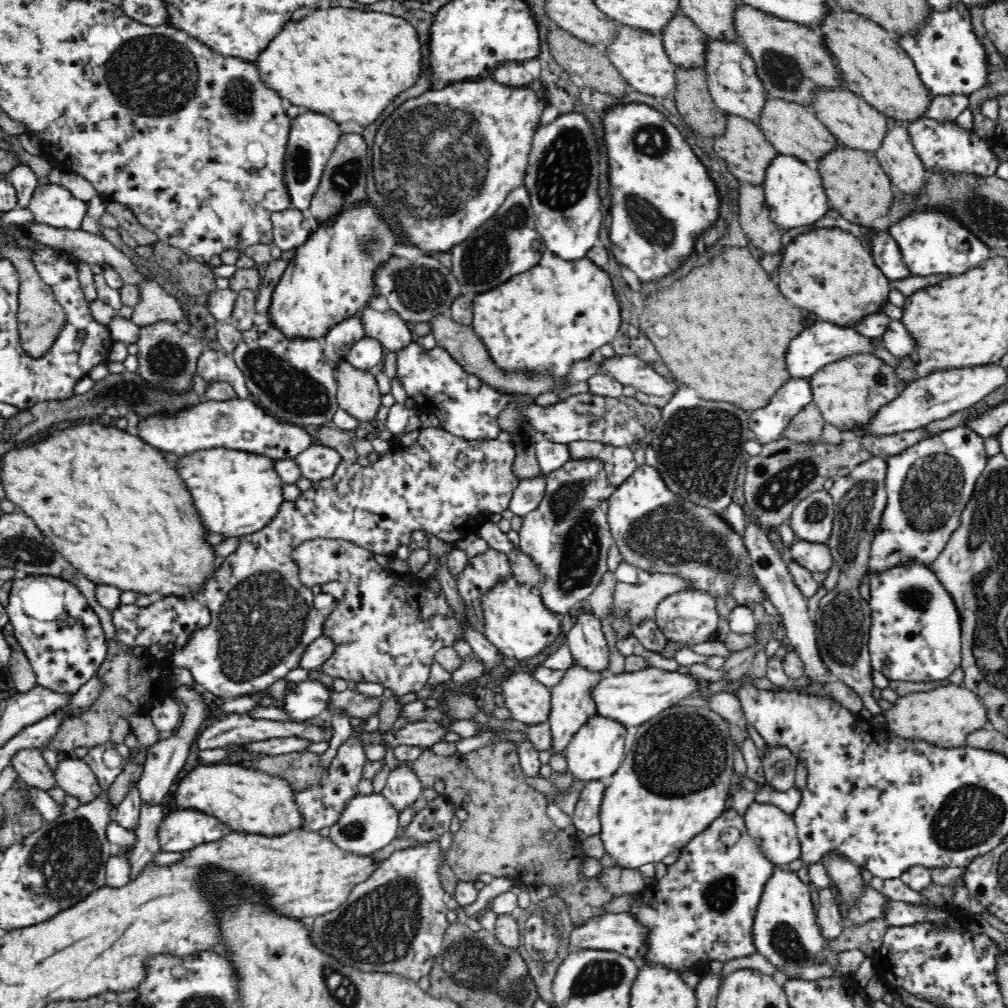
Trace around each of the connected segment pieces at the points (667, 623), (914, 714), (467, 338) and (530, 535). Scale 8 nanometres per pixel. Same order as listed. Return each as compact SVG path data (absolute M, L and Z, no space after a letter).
M704 588L671 594L658 606L655 622L667 639L681 641L683 646L700 644L706 641L708 634L716 631L719 622L716 603L716 598Z
M951 684L938 687L929 692L912 692L899 697L882 715L886 718L886 728L898 739L924 742L938 748L959 748L964 744L966 734L987 727L984 720L984 708L980 708L980 700L972 696L961 685Z
M438 314L426 320L426 322L430 322L430 334L436 339L436 347L442 348L464 371L477 376L480 382L485 382L494 390L505 395L531 394L534 397L548 391L558 392L558 390L554 390L556 383L552 383L552 380L544 378L544 375L524 378L524 375L501 374L500 370L497 370L496 365L492 363L488 351L485 351L485 347L481 343L480 338L474 333L471 325L456 322L450 314Z
M598 457L568 458L560 468L546 475L540 504L523 516L516 550L535 568L535 581L530 588L540 595L544 607L554 615L563 614L569 618L583 606L583 601L598 587L600 576L608 570L605 556L614 539L608 528L607 506L615 488L608 481L605 463Z

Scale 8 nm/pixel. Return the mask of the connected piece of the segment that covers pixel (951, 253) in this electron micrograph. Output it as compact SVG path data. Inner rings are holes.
M930 212L911 216L911 218L894 224L890 227L890 233L897 244L901 263L908 272L907 277L914 279L923 279L932 274L950 273L954 276L964 273L979 267L993 255L989 246L973 237L970 232L965 231L958 224L954 224L953 220L948 220L945 216L933 215Z

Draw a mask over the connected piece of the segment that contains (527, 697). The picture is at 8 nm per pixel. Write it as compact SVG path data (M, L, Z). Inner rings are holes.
M510 672L504 678L500 691L505 709L513 720L530 725L548 721L551 692L533 673Z

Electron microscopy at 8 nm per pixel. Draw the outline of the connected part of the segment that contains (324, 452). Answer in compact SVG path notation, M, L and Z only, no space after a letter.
M324 445L307 448L292 456L292 462L300 469L301 476L310 481L323 480L336 470L336 462L340 460L339 452Z

